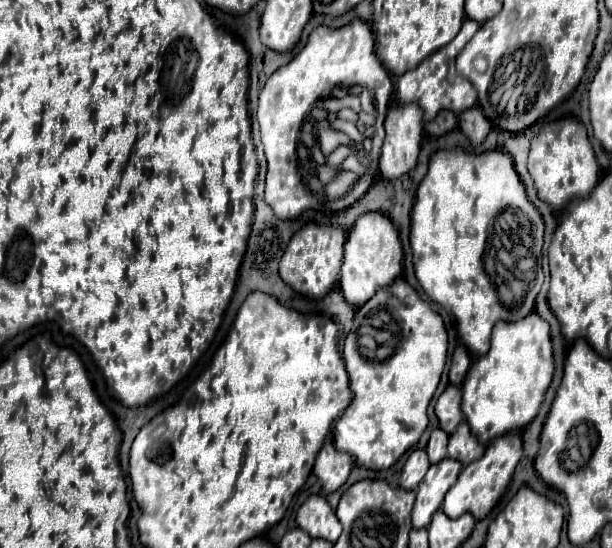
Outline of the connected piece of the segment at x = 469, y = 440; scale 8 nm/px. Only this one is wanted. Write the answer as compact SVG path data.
M465 420L455 428L455 432L449 436L449 448L447 448L447 456L455 458L463 464L469 464L477 458L481 458L485 452L485 446L469 432L469 424L465 424Z

